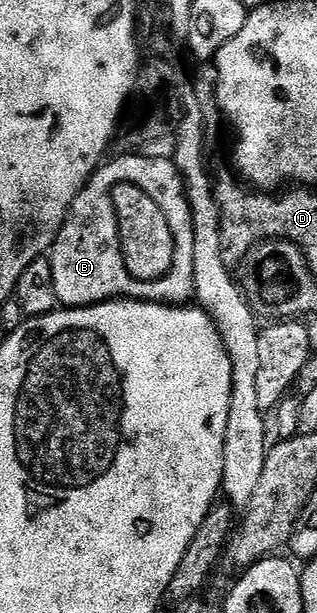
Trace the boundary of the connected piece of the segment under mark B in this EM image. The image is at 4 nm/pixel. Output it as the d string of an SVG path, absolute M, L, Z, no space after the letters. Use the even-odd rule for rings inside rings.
M122 154L119 160L103 163L98 171L91 176L90 181L82 187L82 193L76 197L70 213L66 216L64 226L56 238L56 242L50 247L48 259L52 266L52 282L56 286L56 298L59 305L64 308L90 308L94 304L103 304L109 300L148 300L161 302L171 306L182 306L193 297L194 271L192 270L192 242L194 231L192 230L192 210L188 206L186 188L183 186L182 175L178 172L173 159L150 161L146 156L130 156L134 154ZM128 183L144 190L154 203L162 210L168 226L173 228L175 242L174 266L168 270L168 274L158 281L140 282L128 274L125 259L122 256L118 223L112 215L110 205L110 191L118 184Z

